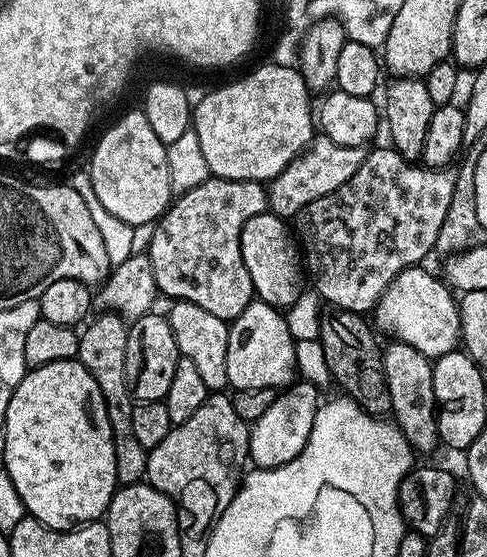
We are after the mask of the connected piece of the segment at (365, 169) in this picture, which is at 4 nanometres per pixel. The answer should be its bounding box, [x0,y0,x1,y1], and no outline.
[296,146,455,314]

